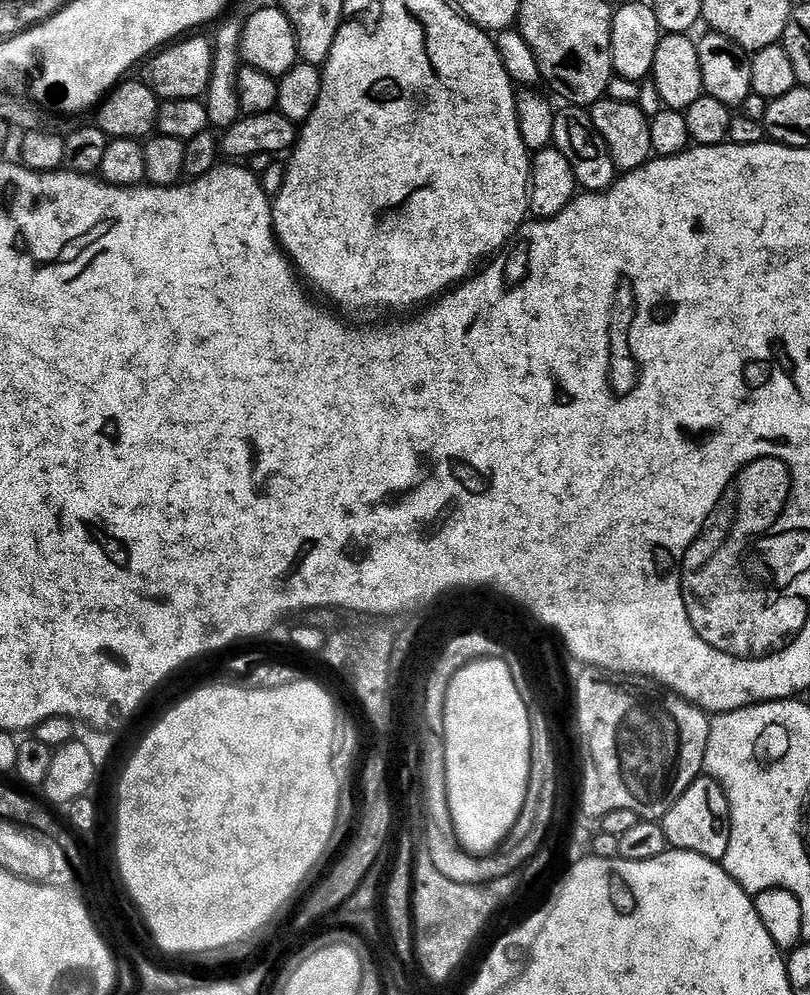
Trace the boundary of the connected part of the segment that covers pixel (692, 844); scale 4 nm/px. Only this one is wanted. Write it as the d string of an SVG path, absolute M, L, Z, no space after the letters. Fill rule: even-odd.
M701 774L670 806L670 810L663 818L664 833L669 845L682 852L693 852L711 860L723 861L726 846L730 846L730 806L724 793L724 788L717 780L707 774Z

